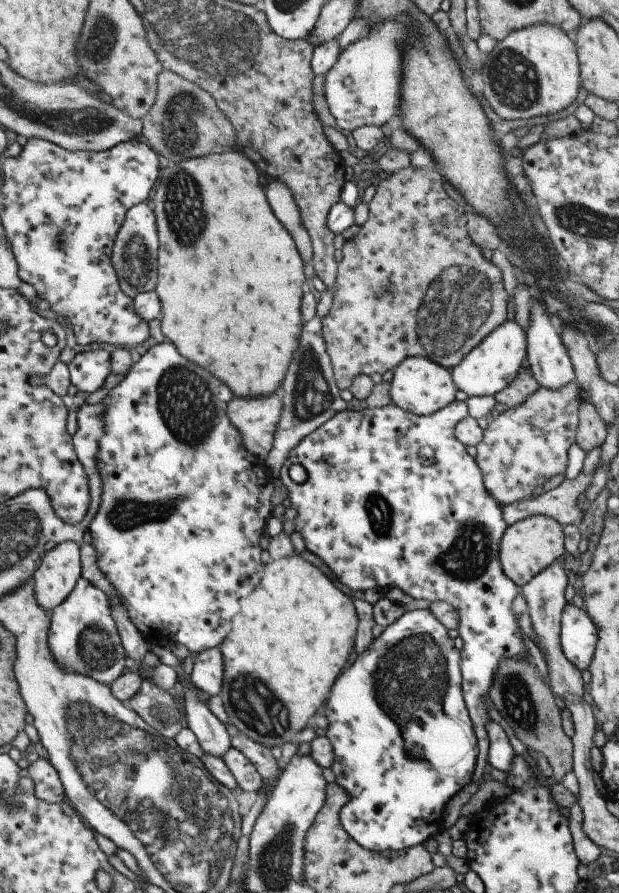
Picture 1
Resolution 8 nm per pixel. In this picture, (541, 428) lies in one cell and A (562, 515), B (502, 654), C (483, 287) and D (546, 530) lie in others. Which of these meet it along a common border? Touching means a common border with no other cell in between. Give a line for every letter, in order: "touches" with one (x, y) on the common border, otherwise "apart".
A: touches (518, 500)
B: touches (485, 484)
C: apart
D: apart

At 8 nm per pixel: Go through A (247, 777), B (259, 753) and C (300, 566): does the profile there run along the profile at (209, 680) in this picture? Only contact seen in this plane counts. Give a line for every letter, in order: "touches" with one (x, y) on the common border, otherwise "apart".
A: apart
B: apart
C: touches (224, 668)

